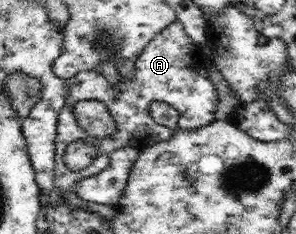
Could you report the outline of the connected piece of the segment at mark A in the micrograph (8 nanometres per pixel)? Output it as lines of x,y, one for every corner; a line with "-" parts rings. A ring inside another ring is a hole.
178,20
163,27
161,33
155,36
134,62
134,76
130,80
122,77
125,81
120,86
112,86
102,74
94,69
79,71
75,77
66,80
68,96
59,113
54,143
56,164
53,184
57,197
76,200
76,191
74,191
76,183
103,171
103,168
109,165
111,153
116,149
133,147
143,151
157,142
170,140
177,128
179,130
196,130
211,125
215,121
217,92
215,84
209,76
209,71
200,66
200,61
203,58
201,48
193,44
193,40
185,33
183,24
-
88,99
101,101
110,110
113,120
117,123
117,131
113,135
109,135
105,139
94,138
79,127
75,116
73,116
73,109
78,101
-
153,101
165,101
179,111
179,122
175,129
155,123
150,115
149,106
-
73,141
86,141
98,147
98,156
85,169
73,171
67,167
63,160
65,147

